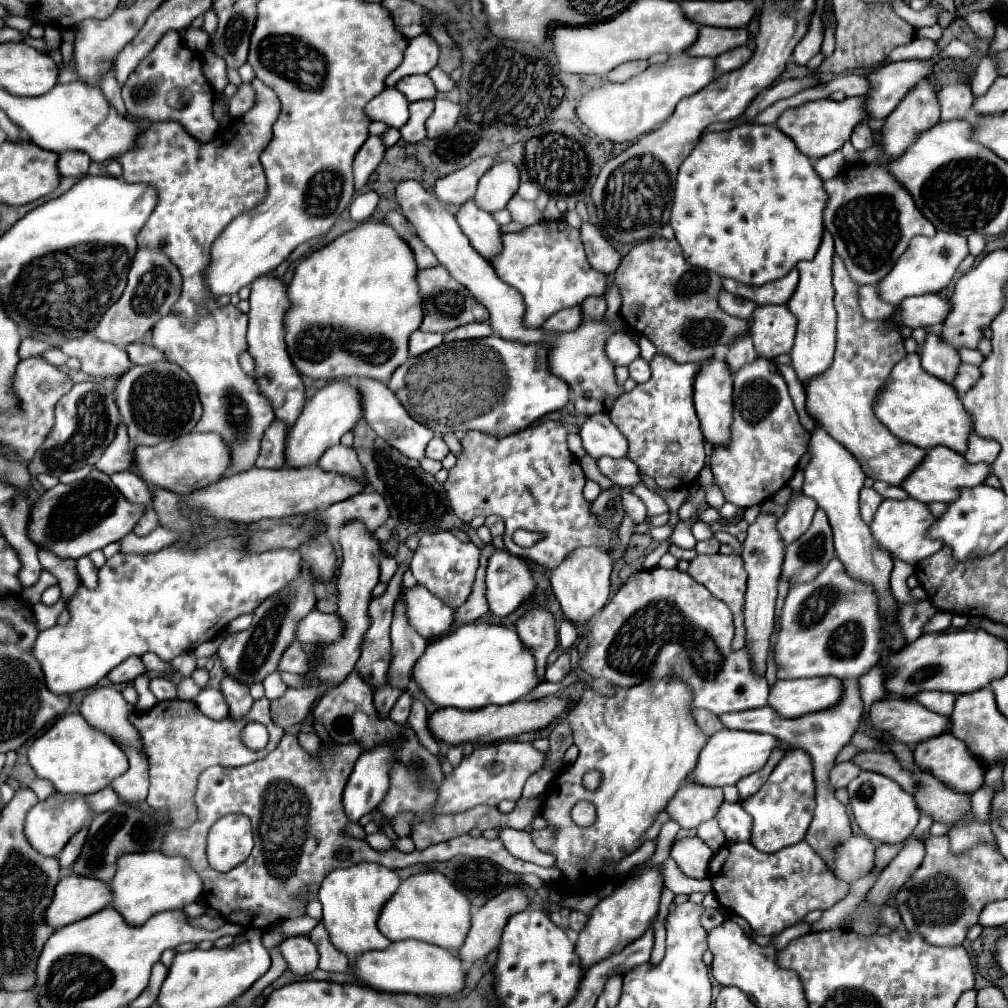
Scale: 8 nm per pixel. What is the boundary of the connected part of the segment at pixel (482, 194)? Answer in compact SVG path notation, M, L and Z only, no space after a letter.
M495 162L479 180L475 202L487 212L507 206L519 188L519 170L511 162Z

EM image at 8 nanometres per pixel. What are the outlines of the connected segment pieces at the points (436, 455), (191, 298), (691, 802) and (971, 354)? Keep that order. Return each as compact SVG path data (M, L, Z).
M435 436L435 438L427 444L427 450L425 450L425 456L427 456L427 458L433 458L433 460L439 460L439 462L441 462L447 454L449 454L449 448L447 448L447 444L443 442L443 438Z
M257 78L251 82L257 92L257 104L241 118L233 120L223 132L215 136L209 144L197 142L191 134L187 134L177 122L155 122L149 126L149 130L139 140L139 146L133 152L127 152L125 156L119 156L117 160L123 164L123 180L125 182L145 182L157 188L159 204L153 210L149 222L139 232L139 246L153 246L163 250L173 264L181 270L183 276L183 292L181 298L175 302L175 308L159 320L153 326L153 346L165 352L167 360L179 364L197 384L199 400L203 404L203 416L197 424L197 432L217 432L227 440L227 444L233 450L233 466L229 468L229 474L243 472L255 464L261 436L273 420L273 408L271 402L261 396L259 386L253 378L249 378L239 364L239 354L247 352L247 314L243 314L239 308L215 308L217 300L207 292L203 284L203 270L211 262L211 244L213 240L225 230L225 226L243 212L255 208L259 200L263 200L267 192L267 178L263 174L263 166L259 162L259 154L267 148L273 136L273 124L279 116L281 104L275 92L259 82Z
M689 780L681 786L665 810L681 828L697 828L701 822L715 816L721 802L721 788L707 788Z
M961 348L959 350L959 356L961 356L961 362L965 364L975 364L979 366L983 362L983 354L979 350L971 350L971 348Z

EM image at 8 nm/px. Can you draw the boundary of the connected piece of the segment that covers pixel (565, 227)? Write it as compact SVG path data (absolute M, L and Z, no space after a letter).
M543 220L517 232L517 236L515 232L503 234L501 244L501 252L495 258L489 258L489 262L497 276L523 296L527 306L523 324L527 328L537 328L555 312L581 304L587 296L603 296L607 290L607 276L593 270L585 258L579 230L563 220Z

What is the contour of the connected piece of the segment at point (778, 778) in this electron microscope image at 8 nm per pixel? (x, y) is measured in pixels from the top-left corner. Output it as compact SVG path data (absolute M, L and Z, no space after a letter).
M789 750L783 760L769 774L767 782L757 794L743 800L741 806L753 818L751 844L761 852L777 852L785 846L803 840L815 810L815 778L811 756L805 750Z

